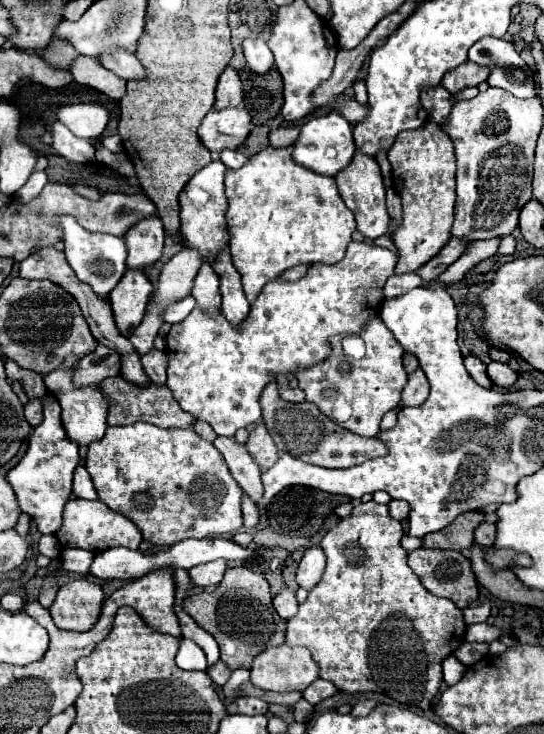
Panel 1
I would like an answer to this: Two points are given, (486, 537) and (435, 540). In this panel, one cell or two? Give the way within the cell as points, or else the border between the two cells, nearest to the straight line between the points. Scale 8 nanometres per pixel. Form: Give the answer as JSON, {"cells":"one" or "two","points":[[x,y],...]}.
{"cells":"two","points":[[476,543],[475,530],[480,525],[483,525],[486,522]]}

